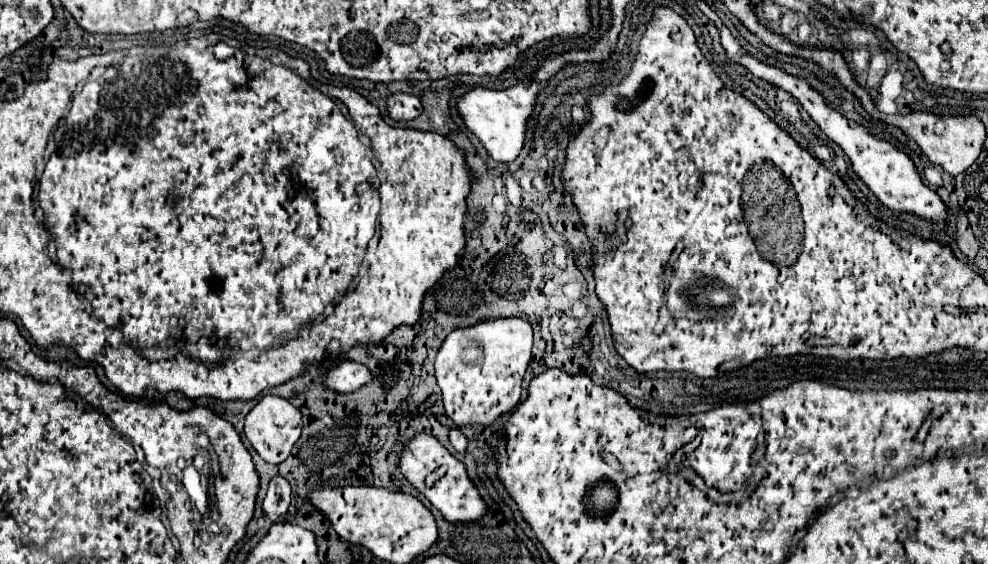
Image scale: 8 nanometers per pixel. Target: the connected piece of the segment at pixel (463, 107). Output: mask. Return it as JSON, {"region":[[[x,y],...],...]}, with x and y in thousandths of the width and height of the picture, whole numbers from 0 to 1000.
{"region":[[[548,117],[536,147],[522,147],[522,151],[518,151],[514,158],[506,158],[506,161],[482,154],[464,176],[462,193],[464,193],[470,222],[484,243],[484,250],[492,261],[494,275],[500,285],[516,289],[524,278],[526,264],[530,261],[530,225],[538,200],[543,165],[553,151],[553,137],[557,137],[561,129],[563,126],[559,126],[559,122],[555,126],[553,119]]]}

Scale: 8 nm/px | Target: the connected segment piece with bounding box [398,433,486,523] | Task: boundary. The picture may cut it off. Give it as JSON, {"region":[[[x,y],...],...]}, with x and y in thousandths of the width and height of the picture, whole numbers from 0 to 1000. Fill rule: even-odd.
{"region":[[[421,768],[415,782],[409,785],[403,814],[405,839],[455,924],[455,927],[474,927],[482,924],[492,910],[492,892],[488,888],[484,867],[476,853],[472,828],[455,807],[455,800],[435,768]]]}

